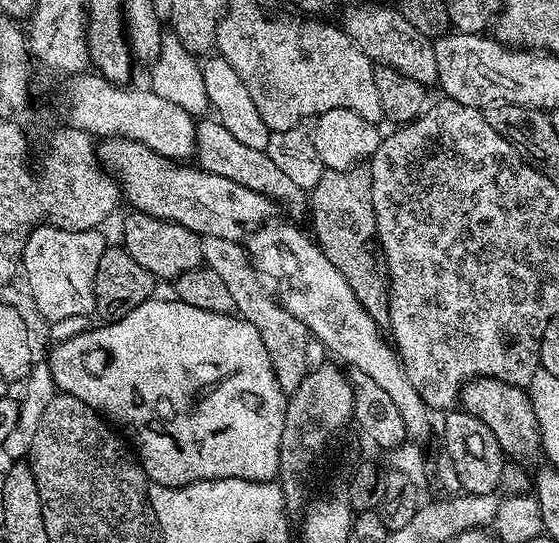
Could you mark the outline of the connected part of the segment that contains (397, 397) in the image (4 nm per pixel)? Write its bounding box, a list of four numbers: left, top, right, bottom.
[245,220,433,439]

